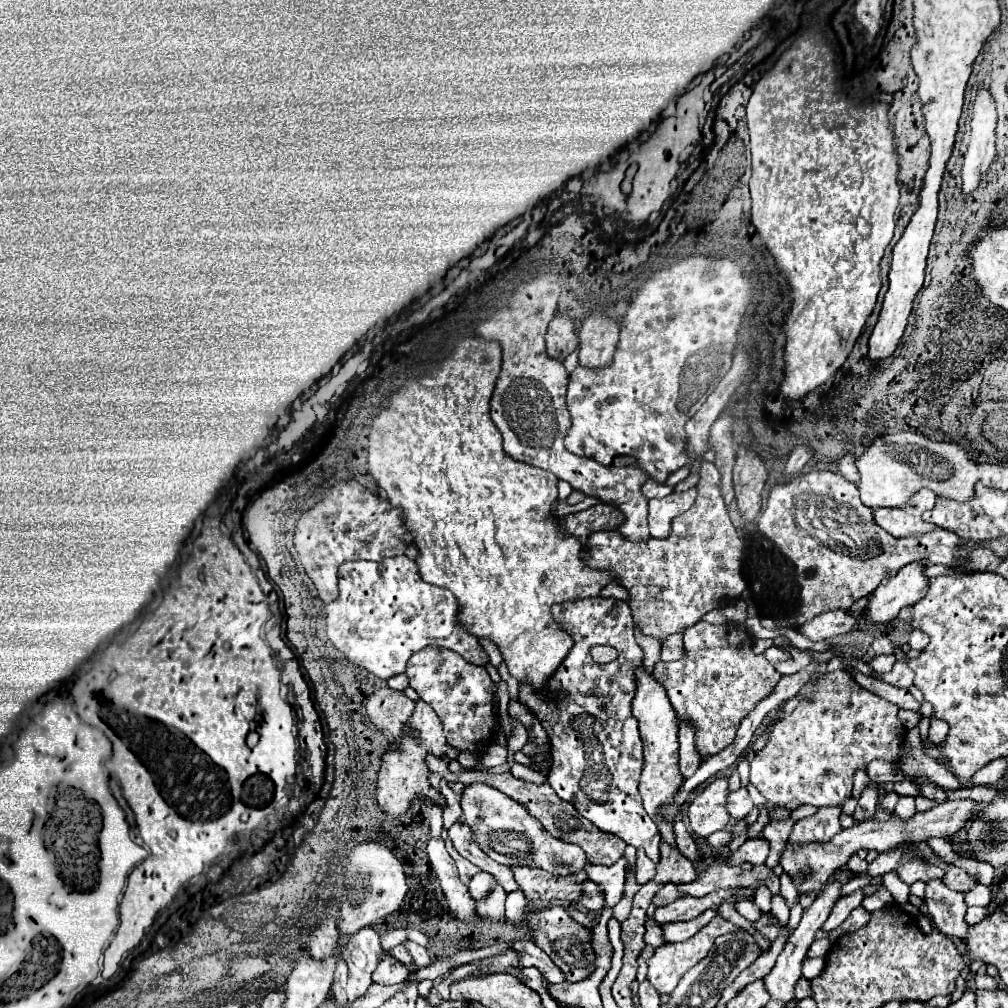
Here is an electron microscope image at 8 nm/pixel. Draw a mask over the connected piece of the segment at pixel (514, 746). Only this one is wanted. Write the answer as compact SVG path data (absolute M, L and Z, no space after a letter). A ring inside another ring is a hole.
M510 717L514 726L513 734L508 739L508 763L514 763L514 753L521 751L528 741L526 728L517 719Z

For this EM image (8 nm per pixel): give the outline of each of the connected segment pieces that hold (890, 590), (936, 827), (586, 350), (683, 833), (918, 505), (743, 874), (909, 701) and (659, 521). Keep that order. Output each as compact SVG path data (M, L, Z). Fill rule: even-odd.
M908 563L894 577L882 581L872 593L866 615L872 623L888 623L902 607L918 603L928 591L928 577L924 575L924 563Z
M960 799L960 801L944 801L940 805L936 805L930 811L924 813L916 813L910 821L900 821L898 817L892 817L886 823L878 823L878 821L864 821L864 823L856 823L850 829L842 829L838 835L834 835L830 841L824 843L806 843L800 847L792 847L786 845L786 851L780 857L780 865L784 867L786 873L792 875L794 885L798 891L808 893L808 891L822 891L824 881L840 867L846 865L848 857L854 855L858 849L874 849L874 851L890 851L902 843L910 843L914 845L916 841L924 841L928 837L948 837L960 829L964 829L966 823L972 821L974 811L980 803L972 801L972 799Z
M592 313L584 319L580 337L578 365L588 369L602 369L612 363L618 345L618 325L604 315Z
M680 817L674 819L674 833L676 833L676 847L680 849L680 853L684 857L688 857L692 863L700 863L702 855L700 855L698 843L690 837L690 833L686 831L686 827L684 827L684 823L682 823Z
M923 488L912 501L904 507L896 509L874 509L874 521L894 537L908 537L912 533L928 533L932 529L940 529L922 519L922 513L935 506L936 496L929 489Z
M726 863L722 865L712 865L706 867L696 881L692 883L684 883L678 885L678 891L682 895L692 895L692 897L704 897L716 889L728 889L728 887L738 887L738 885L758 885L756 881L764 881L766 887L772 893L780 893L780 883L778 883L778 875L774 873L774 869L766 867L766 865L756 865L750 871L740 869L738 865L730 867Z
M852 671L852 677L854 677L864 689L870 689L872 693L876 691L880 697L896 703L900 709L910 709L910 711L920 713L920 703L918 703L906 689L896 689L896 687L892 687L892 685L880 681L880 679L874 679L874 677L870 677L870 675L864 675L864 673L860 673L860 671Z
M688 489L684 493L670 493L662 499L650 499L648 501L648 525L652 537L668 537L670 533L670 521L688 511L696 499L696 489Z

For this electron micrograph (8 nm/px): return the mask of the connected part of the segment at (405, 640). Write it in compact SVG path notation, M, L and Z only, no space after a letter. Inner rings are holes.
M406 555L374 561L350 561L340 567L340 595L326 605L328 637L336 649L358 667L378 679L390 679L406 671L412 653L426 645L440 645L456 651L474 665L480 665L482 645L456 621L458 603L446 589L420 579L416 563Z

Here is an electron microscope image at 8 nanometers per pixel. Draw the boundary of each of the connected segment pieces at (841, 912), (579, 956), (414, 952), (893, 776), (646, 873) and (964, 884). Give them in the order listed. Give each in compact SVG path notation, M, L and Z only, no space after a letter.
M862 888L854 891L854 893L850 893L850 895L846 895L846 897L842 897L842 899L838 899L836 905L834 905L834 909L832 909L832 913L830 913L830 919L824 921L822 929L824 929L824 931L836 929L836 927L850 915L850 911L862 903L862 899L864 899Z
M546 907L542 911L532 911L528 913L528 923L534 931L532 941L552 957L552 961L566 973L566 979L570 983L584 981L594 973L596 953L592 949L592 931L572 919L564 907Z
M408 941L406 947L408 947L410 955L414 957L414 965L410 965L410 969L424 969L424 967L428 967L432 963L430 955L428 955L428 951L424 947L420 947L420 945L412 943L412 941Z
M872 761L868 765L868 775L874 783L882 783L882 781L902 781L904 779L904 773L900 769L900 765L894 765L894 763L886 763L886 761Z
M638 849L638 861L636 861L636 869L634 869L634 873L636 873L636 881L638 881L640 885L648 883L648 881L656 875L656 871L654 871L654 863L646 857L644 849Z
M946 863L944 867L944 885L948 885L948 889L956 889L960 893L968 893L978 885L978 877L976 875L968 875L962 867L954 865L954 863Z

